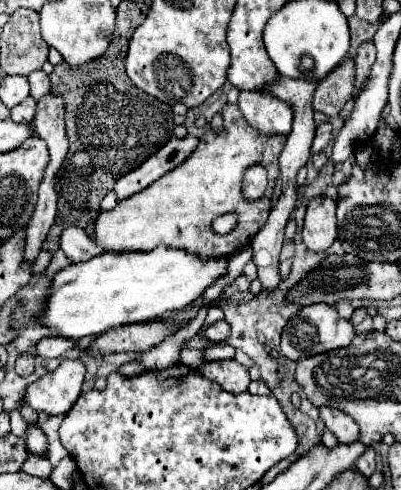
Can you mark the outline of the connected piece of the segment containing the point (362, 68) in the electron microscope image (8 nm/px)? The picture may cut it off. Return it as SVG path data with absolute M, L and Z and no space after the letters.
M371 40L363 42L357 50L357 58L355 58L355 64L357 64L357 76L355 76L355 90L361 88L361 84L365 82L365 78L369 76L369 70L375 62L375 46Z

